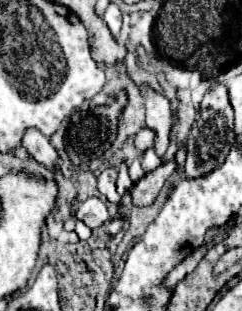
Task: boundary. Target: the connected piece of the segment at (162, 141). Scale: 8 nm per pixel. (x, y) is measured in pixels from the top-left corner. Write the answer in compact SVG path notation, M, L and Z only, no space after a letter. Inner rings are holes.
M141 87L141 93L147 99L147 119L145 119L147 127L157 133L155 153L159 157L163 157L167 147L169 147L169 141L171 141L169 133L173 127L173 115L171 115L169 101L163 95L155 93L151 87Z

